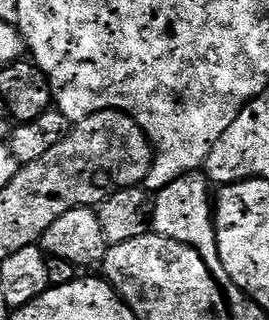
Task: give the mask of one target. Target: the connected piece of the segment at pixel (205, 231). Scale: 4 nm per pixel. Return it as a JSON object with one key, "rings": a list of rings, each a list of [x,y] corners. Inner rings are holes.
{"rings":[[[201,172],[187,174],[167,184],[167,188],[156,191],[151,202],[151,230],[152,233],[162,234],[171,240],[192,244],[199,252],[199,256],[203,256],[215,280],[224,283],[226,281],[225,269],[219,260],[217,239],[211,236],[214,233],[213,211],[215,206],[211,201],[211,190],[209,194],[209,182],[203,175],[204,173]]]}

